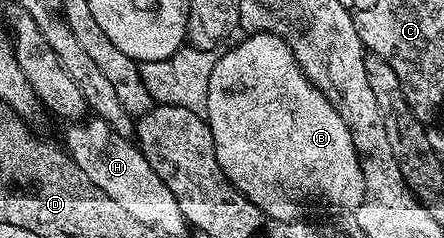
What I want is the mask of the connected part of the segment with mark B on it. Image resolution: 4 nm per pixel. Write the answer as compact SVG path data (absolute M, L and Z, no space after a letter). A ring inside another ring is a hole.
M258 32L246 37L232 50L224 49L219 54L213 76L209 76L205 117L213 132L217 164L221 164L236 190L273 220L298 222L306 219L310 210L350 215L365 200L365 176L345 120L337 116L337 108L308 80L283 38Z

